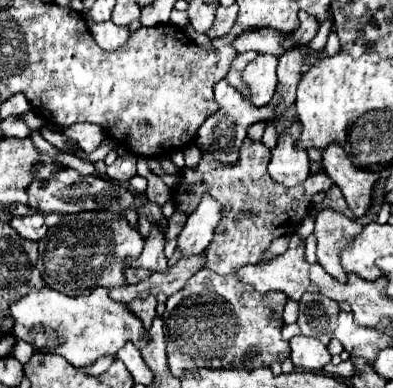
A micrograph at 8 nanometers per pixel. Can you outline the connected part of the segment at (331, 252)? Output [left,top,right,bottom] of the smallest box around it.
[315,209,363,281]

